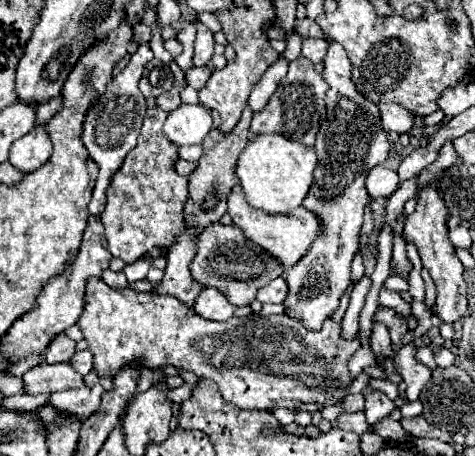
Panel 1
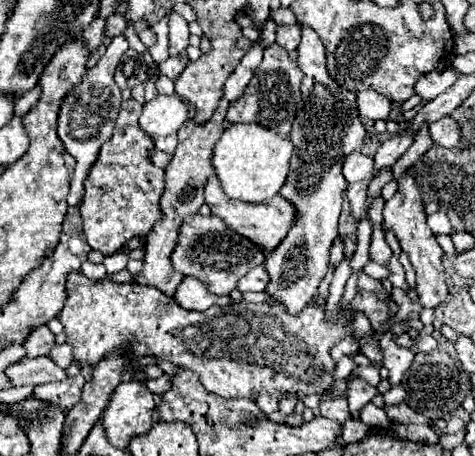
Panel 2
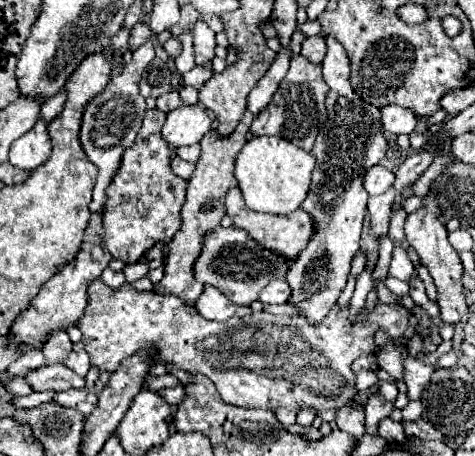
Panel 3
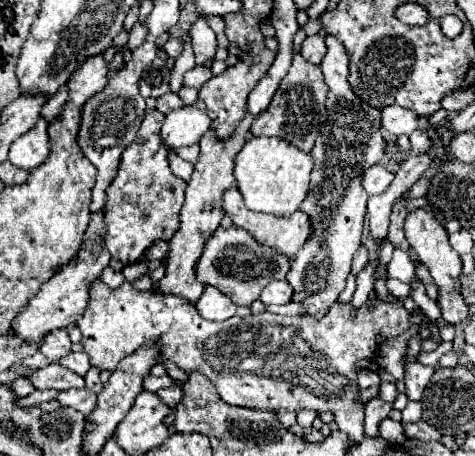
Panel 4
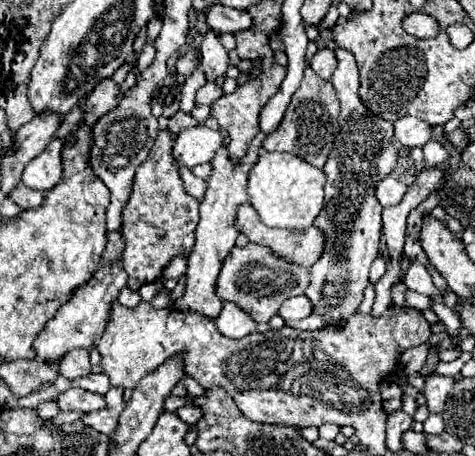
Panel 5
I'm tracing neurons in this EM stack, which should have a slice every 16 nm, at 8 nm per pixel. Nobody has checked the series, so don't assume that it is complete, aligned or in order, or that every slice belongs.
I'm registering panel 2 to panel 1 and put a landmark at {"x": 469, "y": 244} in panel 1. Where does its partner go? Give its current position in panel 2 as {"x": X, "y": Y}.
{"x": 448, "y": 228}

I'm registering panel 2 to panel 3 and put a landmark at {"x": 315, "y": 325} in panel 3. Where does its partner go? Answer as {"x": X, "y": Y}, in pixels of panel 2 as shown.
{"x": 295, "y": 313}

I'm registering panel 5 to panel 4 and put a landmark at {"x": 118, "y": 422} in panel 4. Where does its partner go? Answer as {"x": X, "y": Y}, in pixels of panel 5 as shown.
{"x": 140, "y": 442}

